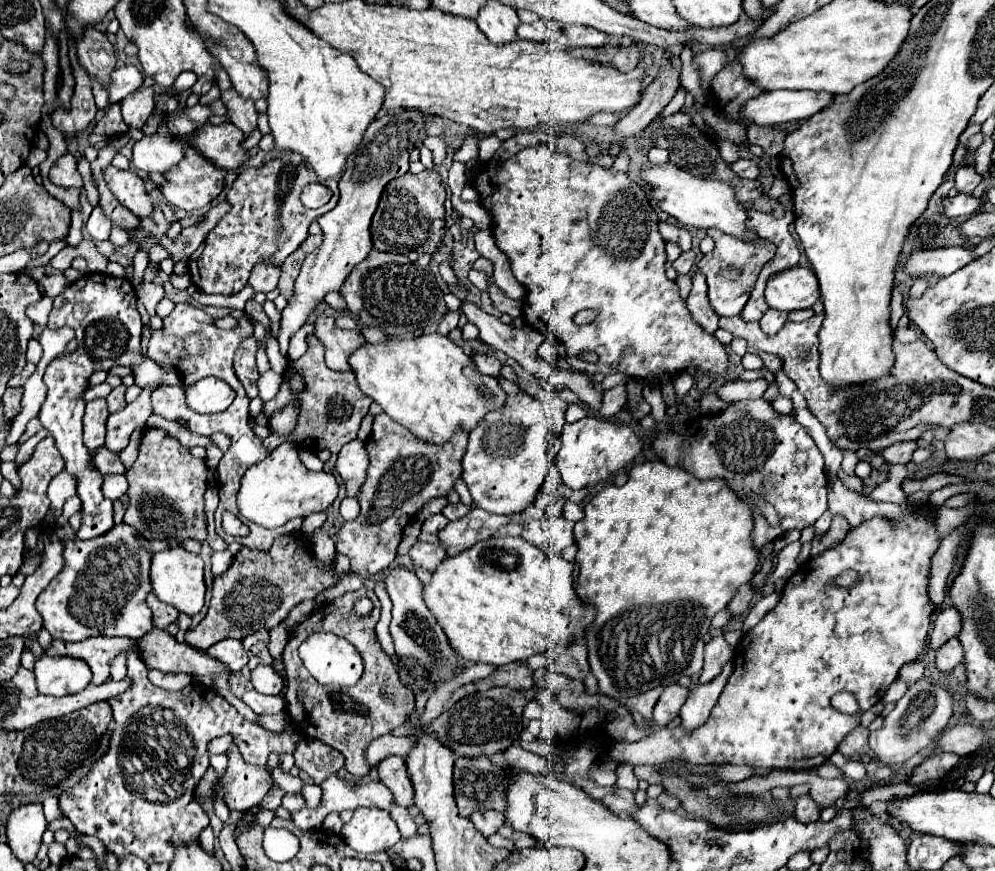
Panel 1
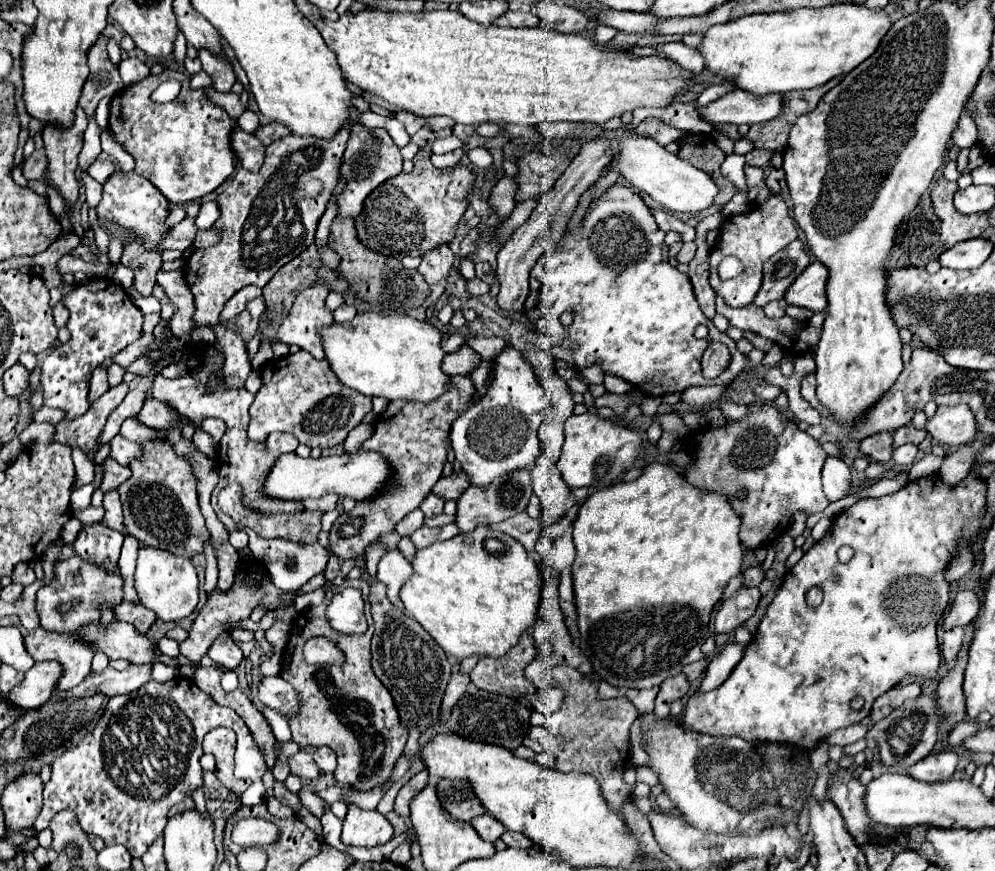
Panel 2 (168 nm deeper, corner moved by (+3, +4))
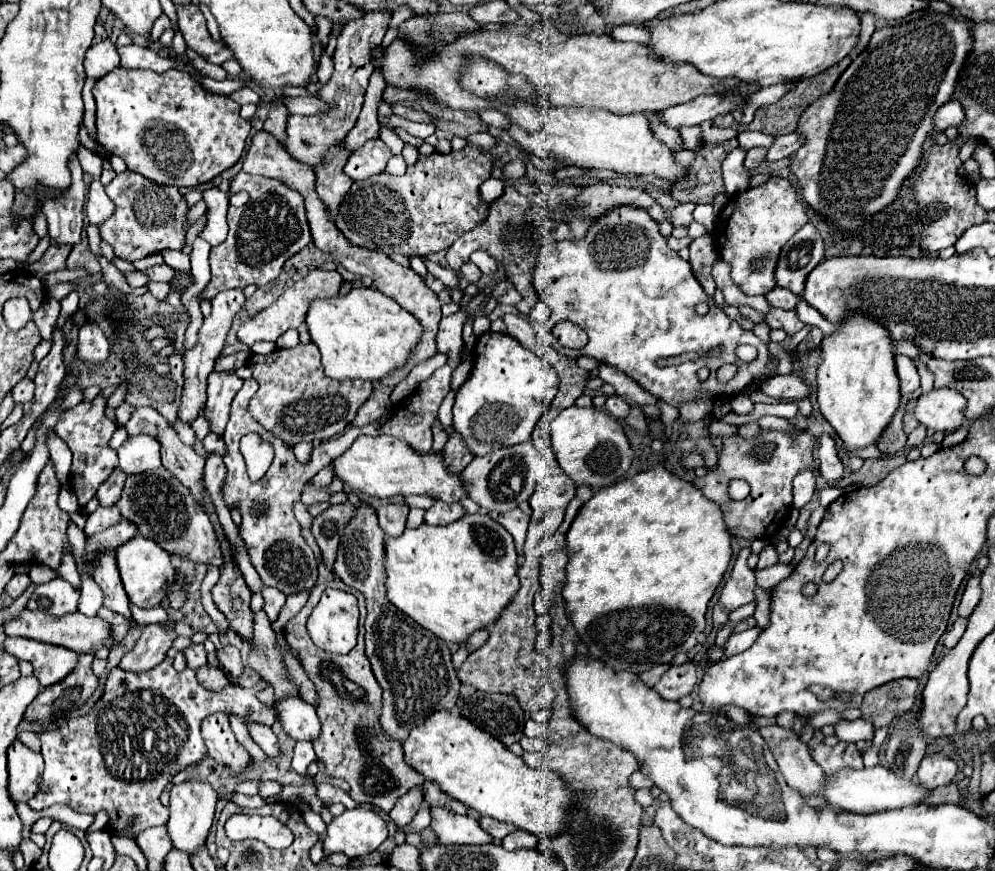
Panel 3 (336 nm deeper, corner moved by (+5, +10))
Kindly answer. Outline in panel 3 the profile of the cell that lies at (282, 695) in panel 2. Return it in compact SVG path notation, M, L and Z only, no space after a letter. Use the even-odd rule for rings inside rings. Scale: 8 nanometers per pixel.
M285 694L281 700L273 702L273 708L277 710L283 730L293 740L311 740L315 734L319 734L319 718L315 714L315 708L303 698Z

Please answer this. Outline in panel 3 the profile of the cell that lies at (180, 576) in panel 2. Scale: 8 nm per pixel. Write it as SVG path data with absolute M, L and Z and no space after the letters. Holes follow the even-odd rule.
M141 534L133 536L129 542L119 546L117 550L117 566L121 572L123 586L129 594L129 600L139 608L155 608L167 598L167 588L175 582L175 566L171 562L171 554L167 554L159 544L141 538Z

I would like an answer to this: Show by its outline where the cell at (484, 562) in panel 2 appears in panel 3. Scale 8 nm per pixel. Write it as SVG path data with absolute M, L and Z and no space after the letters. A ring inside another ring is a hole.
M467 514L449 526L421 524L415 530L405 528L401 538L385 542L385 572L387 572L387 598L415 618L423 628L431 630L445 642L463 644L477 630L491 628L503 610L519 592L517 552L511 534L491 520L487 514Z

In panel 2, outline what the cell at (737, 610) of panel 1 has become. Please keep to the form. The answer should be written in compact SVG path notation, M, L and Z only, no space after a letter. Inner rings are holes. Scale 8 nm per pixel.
M755 566L755 568L747 568L745 570L745 586L759 586L761 584L761 580L765 578L765 572L761 570L761 566Z

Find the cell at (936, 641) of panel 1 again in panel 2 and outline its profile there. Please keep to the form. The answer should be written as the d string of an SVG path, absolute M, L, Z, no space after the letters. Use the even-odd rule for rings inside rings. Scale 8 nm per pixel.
M961 590L955 596L955 602L951 606L951 610L947 612L943 626L945 630L953 628L953 626L967 626L971 620L975 620L979 612L979 598L975 590Z

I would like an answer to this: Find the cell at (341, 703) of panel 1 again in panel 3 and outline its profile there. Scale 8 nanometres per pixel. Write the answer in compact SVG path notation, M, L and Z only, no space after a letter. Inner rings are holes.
M336 577L333 581L317 584L313 588L307 604L285 626L285 638L289 646L297 652L297 658L305 674L309 676L309 680L315 684L315 690L317 690L319 700L315 708L321 720L321 734L313 740L317 758L325 764L329 776L339 776L349 782L351 786L349 794L359 804L373 804L385 812L391 812L395 800L403 796L407 790L415 786L423 786L425 778L405 762L403 742L387 736L379 724L383 698L381 698L381 686L377 684L371 664L365 656L364 622L366 616L365 598L362 593L346 586L340 578ZM327 586L336 586L337 589L347 592L350 590L358 600L360 613L357 646L345 656L319 650L307 634L307 618L311 616L315 604L319 602Z

